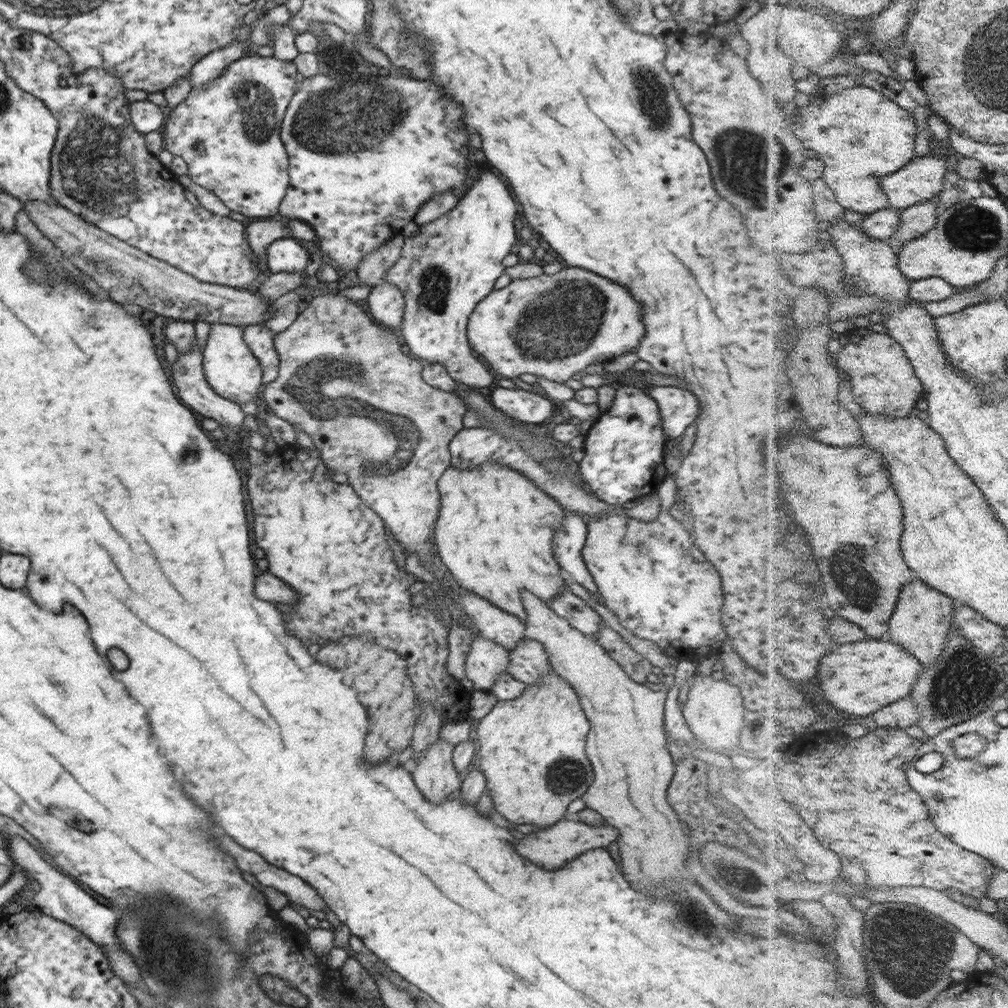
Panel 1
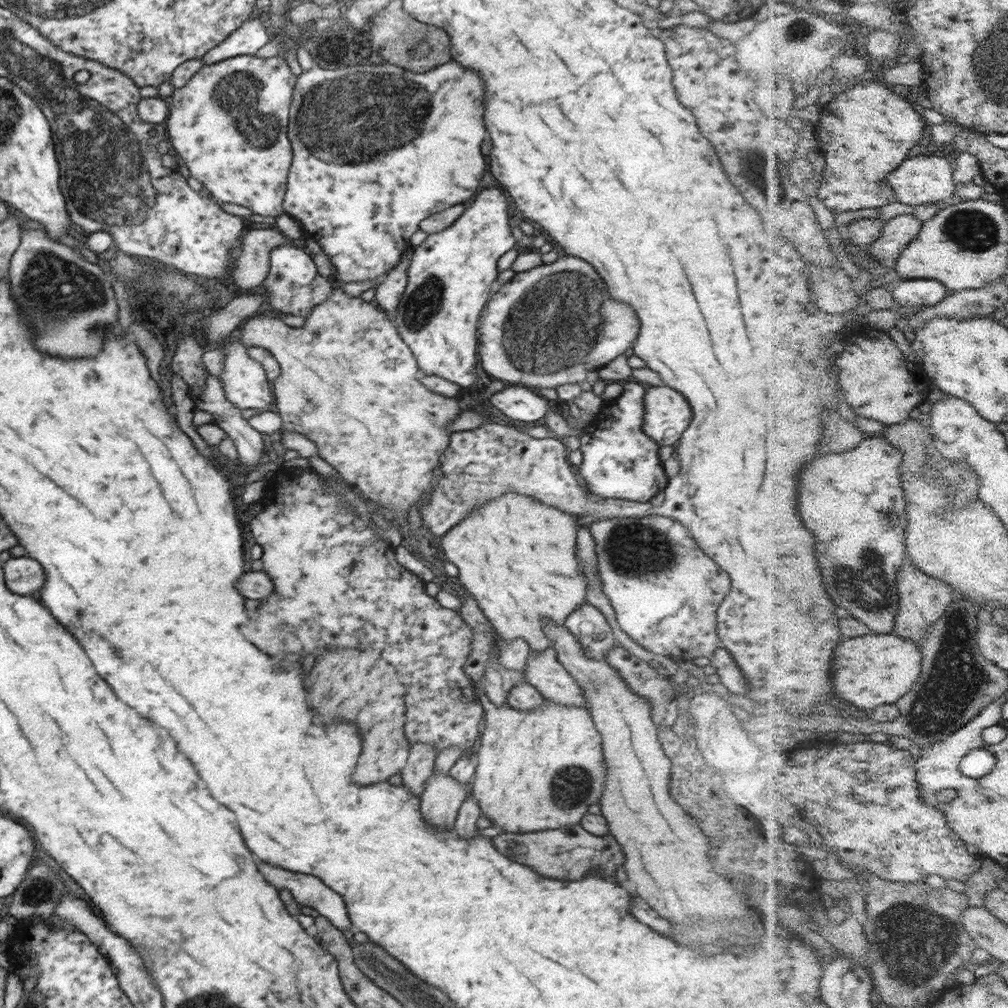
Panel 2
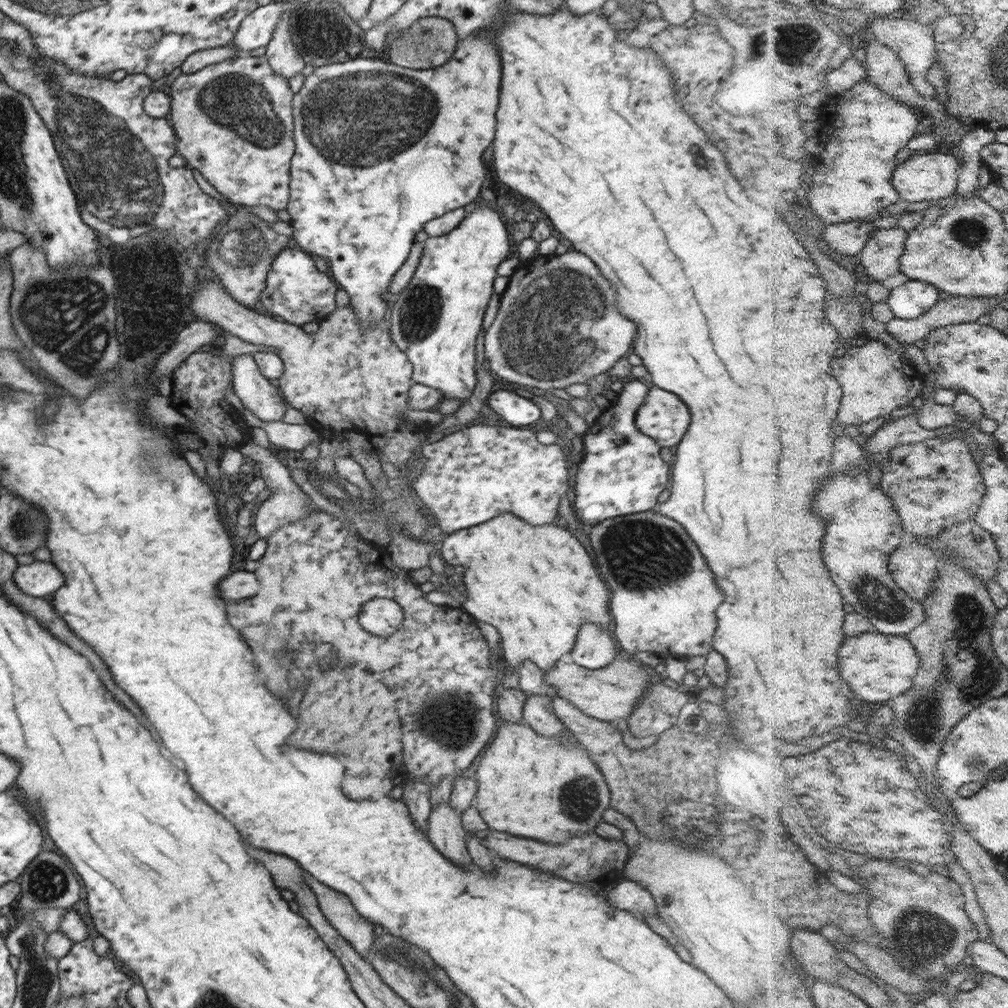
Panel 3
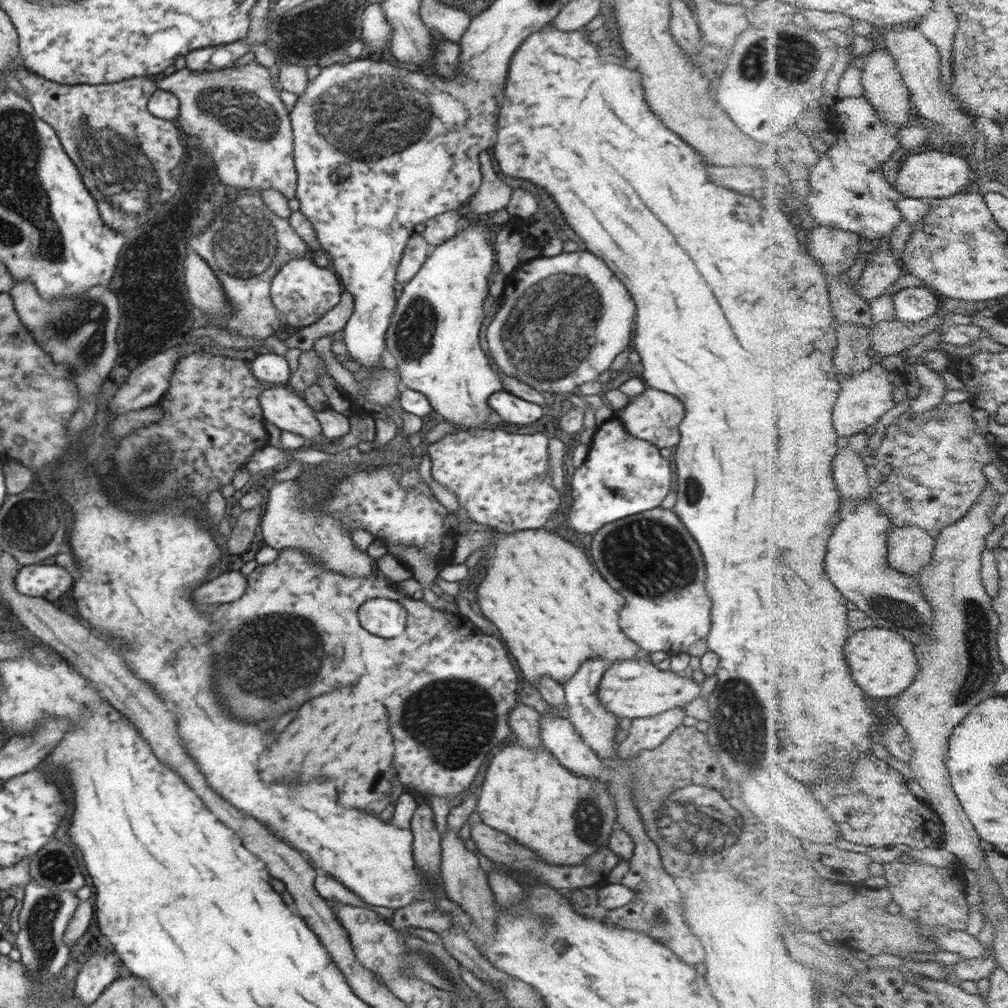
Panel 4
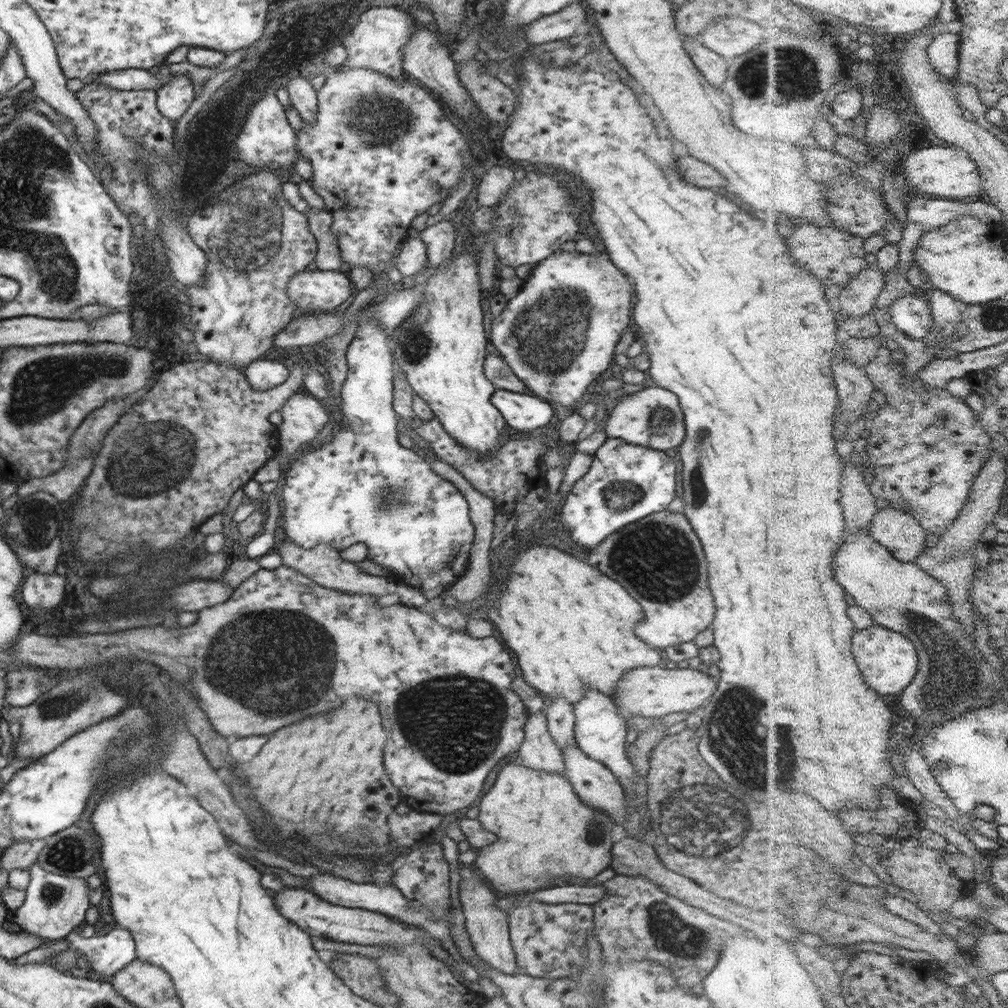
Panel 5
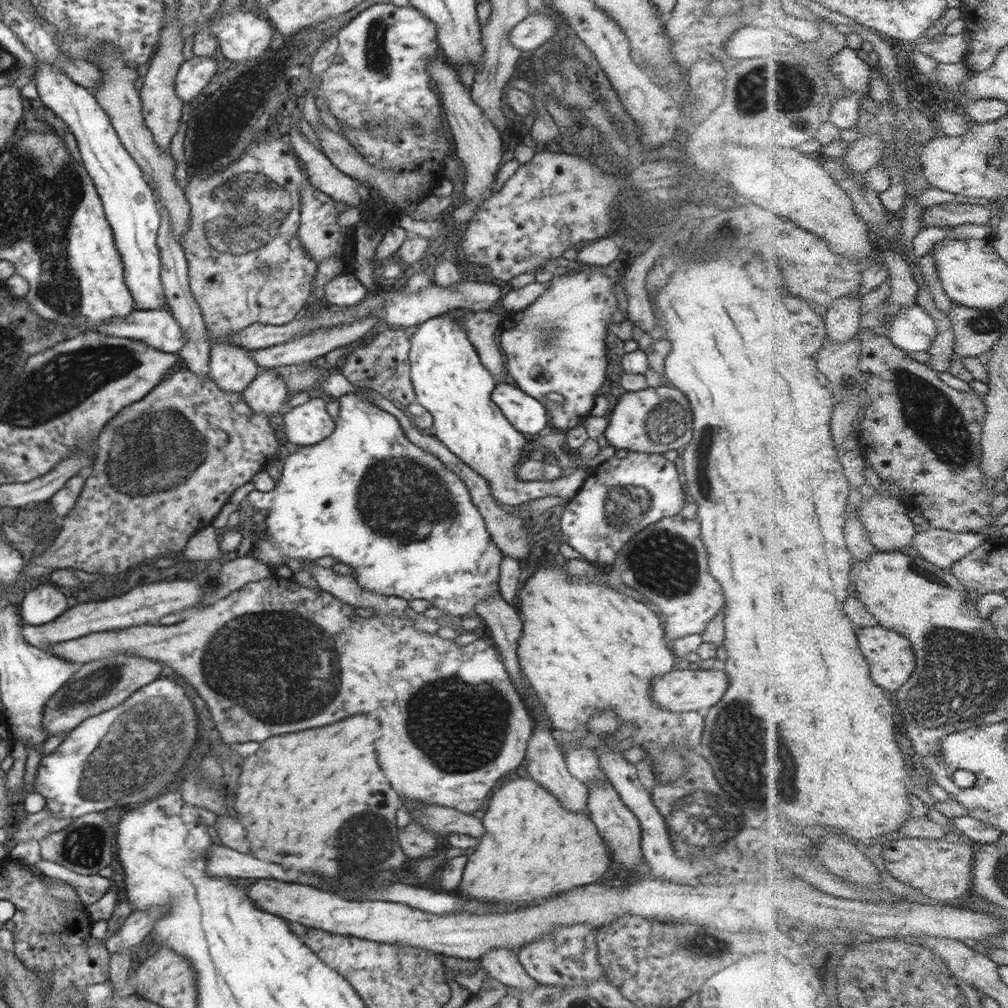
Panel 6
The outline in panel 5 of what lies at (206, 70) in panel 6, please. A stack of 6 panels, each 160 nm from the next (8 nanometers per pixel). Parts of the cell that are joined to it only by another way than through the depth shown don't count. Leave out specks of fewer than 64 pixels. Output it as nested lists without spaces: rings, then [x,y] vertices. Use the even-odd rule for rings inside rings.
[[[173,75],[173,79],[156,91],[160,114],[177,122],[194,100],[194,87],[186,75]]]

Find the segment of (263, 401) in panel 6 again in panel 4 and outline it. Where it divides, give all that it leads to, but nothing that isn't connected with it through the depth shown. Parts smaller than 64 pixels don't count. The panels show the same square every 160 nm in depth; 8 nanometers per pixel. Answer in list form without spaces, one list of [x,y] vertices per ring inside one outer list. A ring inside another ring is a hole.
[[[273,351],[258,354],[249,364],[252,374],[259,381],[274,383],[283,386],[288,382],[293,363],[284,355],[278,355]]]

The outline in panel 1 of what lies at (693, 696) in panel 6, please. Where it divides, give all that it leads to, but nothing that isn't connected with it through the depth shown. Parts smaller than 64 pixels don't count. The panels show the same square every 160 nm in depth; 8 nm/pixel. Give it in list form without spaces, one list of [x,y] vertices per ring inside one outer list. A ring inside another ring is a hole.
[[[521,638],[509,652],[508,672],[525,685],[542,680],[542,676],[554,673],[549,665],[543,644],[537,640]]]

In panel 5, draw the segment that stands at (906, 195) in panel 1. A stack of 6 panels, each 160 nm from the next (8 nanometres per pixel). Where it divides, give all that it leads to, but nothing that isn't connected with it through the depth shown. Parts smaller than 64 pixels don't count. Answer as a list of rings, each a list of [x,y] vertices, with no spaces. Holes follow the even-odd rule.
[[[956,145],[938,146],[913,150],[904,160],[902,169],[907,180],[916,192],[927,196],[940,196],[945,198],[970,198],[980,196],[985,192],[983,177],[979,164],[970,156],[970,153]]]

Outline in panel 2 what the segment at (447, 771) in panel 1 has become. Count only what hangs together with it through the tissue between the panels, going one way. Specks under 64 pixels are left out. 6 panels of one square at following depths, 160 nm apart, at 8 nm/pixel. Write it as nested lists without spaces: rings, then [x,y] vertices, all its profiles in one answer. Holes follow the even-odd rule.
[[[434,768],[419,796],[421,813],[426,822],[442,831],[455,830],[454,823],[460,805],[470,794],[469,787],[448,773],[436,771]]]

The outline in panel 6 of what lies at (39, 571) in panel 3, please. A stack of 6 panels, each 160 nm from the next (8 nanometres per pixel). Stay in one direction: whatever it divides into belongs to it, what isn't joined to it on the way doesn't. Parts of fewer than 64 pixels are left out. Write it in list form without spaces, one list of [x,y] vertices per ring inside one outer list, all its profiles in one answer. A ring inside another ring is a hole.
[[[40,584],[26,590],[19,598],[19,615],[28,625],[40,626],[56,620],[68,610],[66,597],[60,589]]]

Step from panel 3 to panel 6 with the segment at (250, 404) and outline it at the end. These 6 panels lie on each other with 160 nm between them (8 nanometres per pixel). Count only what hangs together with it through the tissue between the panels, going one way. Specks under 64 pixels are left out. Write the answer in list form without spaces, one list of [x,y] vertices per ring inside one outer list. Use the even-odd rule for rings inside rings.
[[[315,397],[302,406],[285,409],[282,415],[287,442],[306,447],[330,437],[335,430],[335,420],[331,419],[326,405],[324,400]]]

